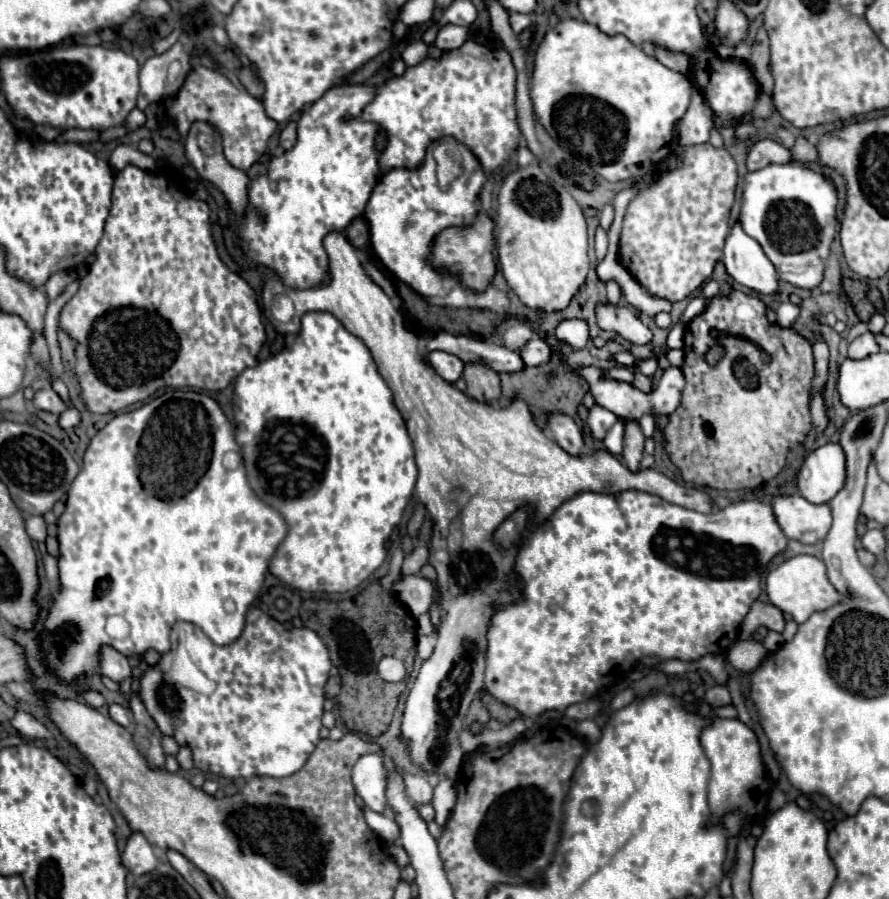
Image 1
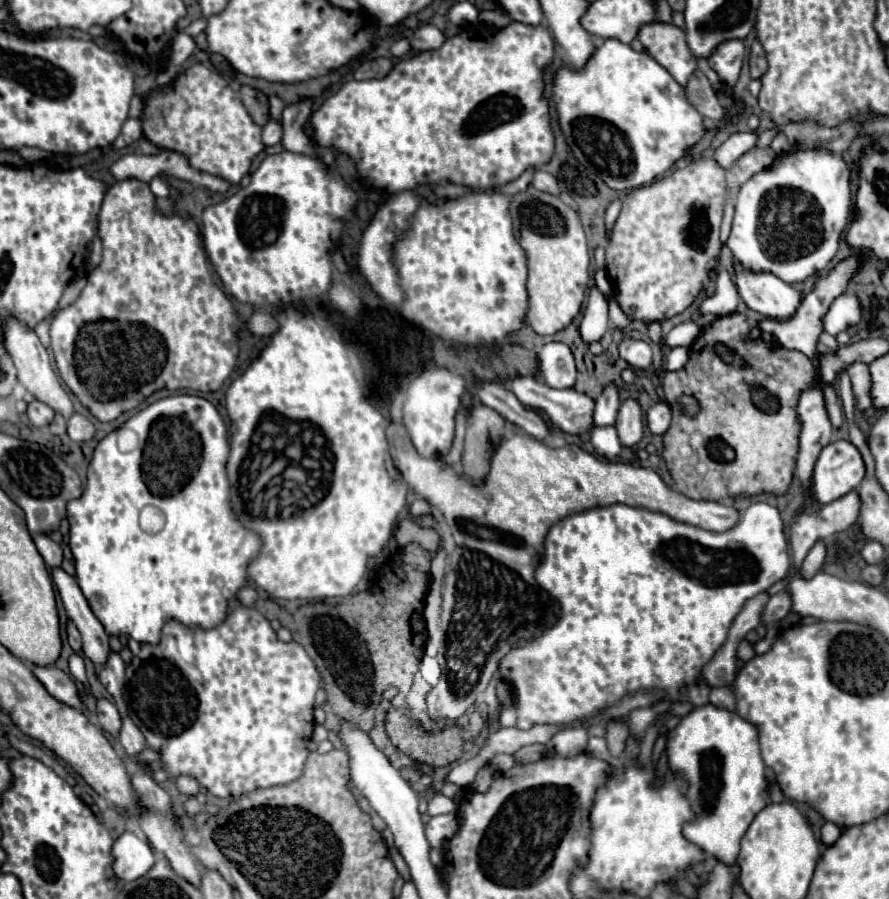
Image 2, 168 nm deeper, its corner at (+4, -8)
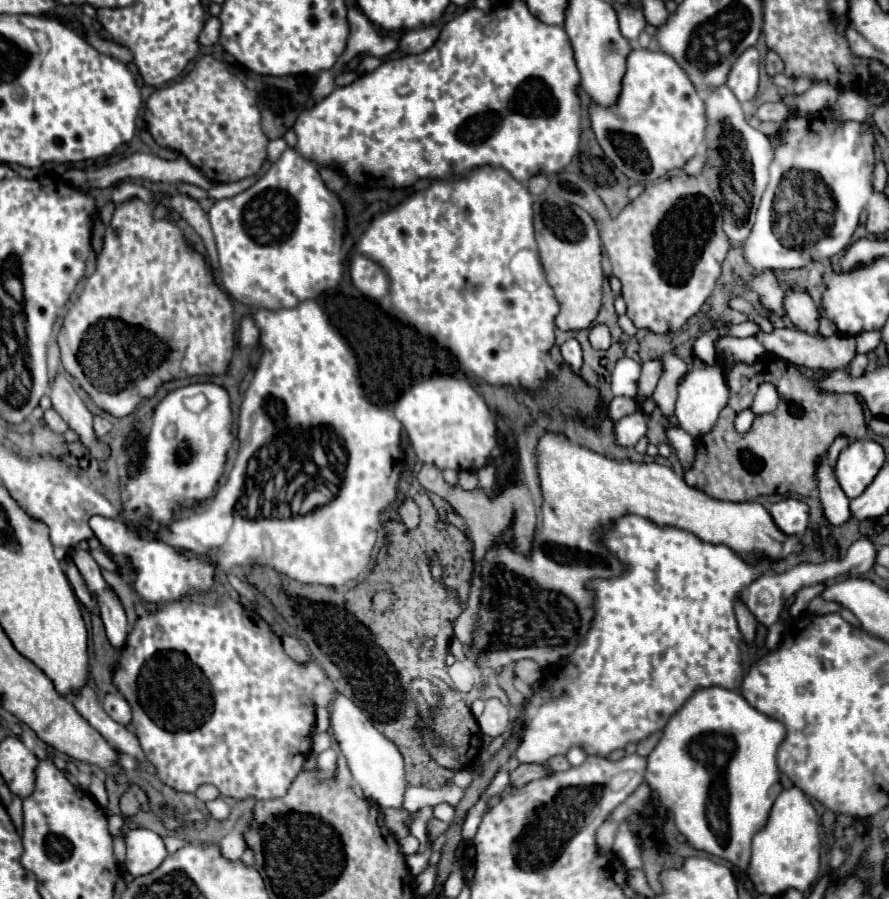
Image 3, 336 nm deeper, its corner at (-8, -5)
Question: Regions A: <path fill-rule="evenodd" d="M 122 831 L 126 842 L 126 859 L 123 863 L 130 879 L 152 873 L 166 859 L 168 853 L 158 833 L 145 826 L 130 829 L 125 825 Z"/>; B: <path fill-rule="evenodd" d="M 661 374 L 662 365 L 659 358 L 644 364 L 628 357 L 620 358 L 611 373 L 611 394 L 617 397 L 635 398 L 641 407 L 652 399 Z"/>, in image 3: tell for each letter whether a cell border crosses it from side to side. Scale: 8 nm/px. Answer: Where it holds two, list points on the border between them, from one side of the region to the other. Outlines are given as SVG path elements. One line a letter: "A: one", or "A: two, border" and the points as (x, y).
A: one
B: two, border (641, 364), (636, 382), (635, 397)

